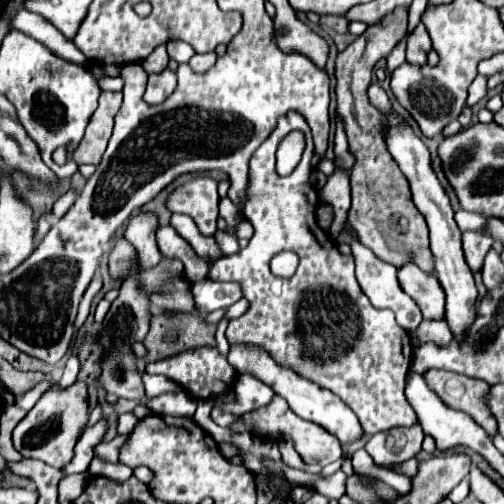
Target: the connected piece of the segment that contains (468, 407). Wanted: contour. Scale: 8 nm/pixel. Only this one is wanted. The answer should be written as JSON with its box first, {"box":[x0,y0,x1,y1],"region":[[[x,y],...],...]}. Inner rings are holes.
{"box":[423,370,497,436],"region":[[[429,370],[423,374],[423,378],[427,380],[427,386],[443,400],[443,404],[447,404],[453,410],[463,410],[489,436],[495,434],[497,420],[491,414],[487,402],[483,402],[483,396],[489,392],[487,382],[441,370]]]}

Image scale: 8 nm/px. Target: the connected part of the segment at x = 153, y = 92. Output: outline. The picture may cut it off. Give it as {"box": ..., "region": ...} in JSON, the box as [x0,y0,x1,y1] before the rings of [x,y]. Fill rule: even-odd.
{"box":[143,68,177,104],"region":[[[167,68],[161,74],[151,74],[147,82],[147,92],[143,94],[143,100],[149,104],[159,104],[171,96],[171,90],[177,88],[177,76]]]}

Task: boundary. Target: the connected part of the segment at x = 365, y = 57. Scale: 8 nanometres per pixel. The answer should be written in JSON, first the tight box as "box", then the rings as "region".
{"box":[335,6,431,272],"region":[[[397,6],[391,14],[371,24],[361,36],[357,36],[335,62],[337,76],[337,112],[343,116],[345,132],[349,138],[349,150],[355,154],[357,164],[351,174],[351,208],[347,214],[349,226],[357,232],[361,244],[373,250],[377,258],[393,266],[403,264],[407,258],[417,262],[425,272],[431,266],[429,234],[423,214],[411,200],[409,180],[399,170],[397,162],[387,150],[387,126],[383,126],[383,114],[375,110],[367,100],[367,88],[371,82],[373,66],[391,54],[391,50],[407,34],[407,6]]]}

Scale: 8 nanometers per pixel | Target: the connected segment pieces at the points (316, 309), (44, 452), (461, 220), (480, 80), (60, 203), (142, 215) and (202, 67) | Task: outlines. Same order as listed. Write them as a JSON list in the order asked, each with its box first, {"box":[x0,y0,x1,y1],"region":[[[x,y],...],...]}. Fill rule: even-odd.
[{"box":[209,112,417,436],"region":[[[287,112],[283,118],[279,118],[277,128],[251,156],[247,202],[243,204],[243,212],[245,218],[252,224],[254,234],[247,248],[243,248],[241,252],[233,256],[223,256],[211,262],[211,270],[209,270],[211,280],[239,282],[243,288],[243,296],[251,302],[249,310],[241,318],[229,320],[227,340],[231,344],[239,344],[239,342],[259,344],[267,352],[271,352],[271,356],[281,366],[293,368],[307,380],[313,380],[319,386],[343,398],[343,402],[357,414],[363,426],[363,432],[369,436],[387,428],[395,428],[395,426],[411,426],[417,422],[417,414],[405,398],[405,378],[409,374],[411,354],[413,354],[411,338],[395,322],[395,314],[391,314],[391,310],[379,310],[371,306],[371,302],[367,302],[367,296],[363,294],[363,290],[359,290],[351,254],[343,256],[337,250],[337,244],[327,238],[325,230],[317,226],[315,210],[317,210],[319,196],[315,188],[309,184],[311,158],[313,158],[311,130],[305,118],[297,112]],[[293,130],[301,130],[305,134],[303,158],[289,176],[279,176],[275,170],[275,152],[279,142]],[[283,250],[291,250],[299,256],[299,266],[289,280],[277,278],[269,270],[269,260]]]},{"box":[13,380,89,470],"region":[[[81,380],[73,382],[67,388],[55,386],[55,388],[47,390],[37,400],[33,410],[29,410],[27,416],[15,426],[15,430],[13,430],[15,450],[23,458],[41,460],[41,462],[61,470],[65,464],[71,462],[75,442],[89,422],[89,402],[87,400],[89,400],[87,382],[81,382]]]},{"box":[455,210,487,232],"region":[[[457,210],[455,212],[455,222],[459,226],[461,232],[465,230],[479,230],[479,226],[483,226],[487,218],[481,216],[481,214],[473,214],[473,212],[463,212],[463,210]]]},{"box":[466,74,487,107],"region":[[[478,74],[469,86],[466,105],[471,107],[477,104],[487,94],[487,91],[487,78]]]},{"box":[52,188,76,219],"region":[[[70,188],[67,193],[65,193],[55,202],[52,212],[57,218],[60,219],[67,213],[76,199],[76,194],[76,189]]]},{"box":[125,210,161,270],"region":[[[139,210],[129,218],[125,238],[135,246],[137,250],[137,262],[143,270],[157,266],[161,262],[161,252],[155,240],[155,230],[159,228],[159,220],[153,212]]]},{"box":[189,52,217,72],"region":[[[205,52],[205,54],[195,54],[189,64],[193,72],[207,72],[215,64],[215,60],[217,60],[215,52]]]}]

